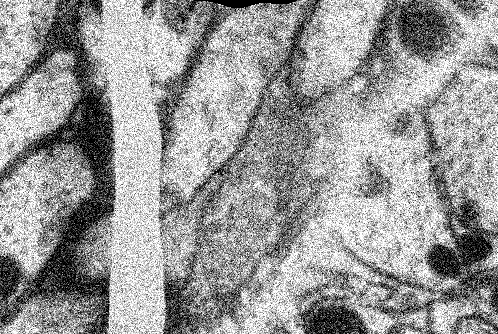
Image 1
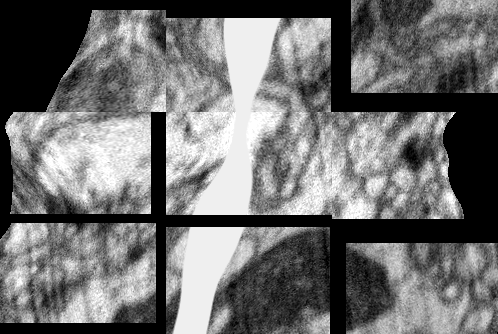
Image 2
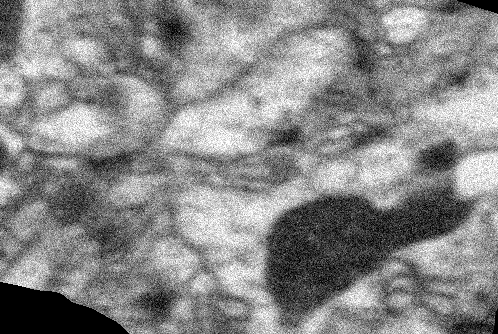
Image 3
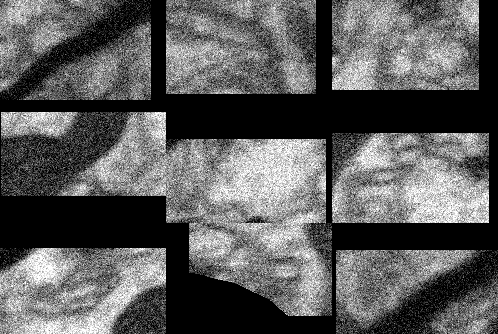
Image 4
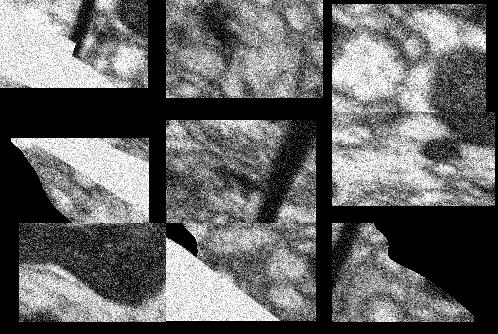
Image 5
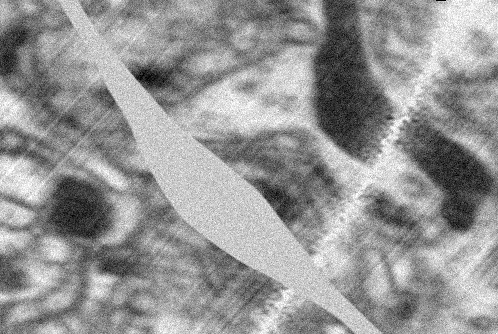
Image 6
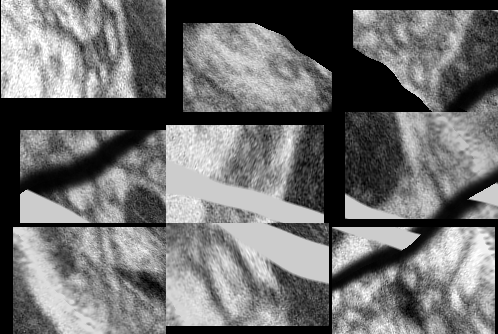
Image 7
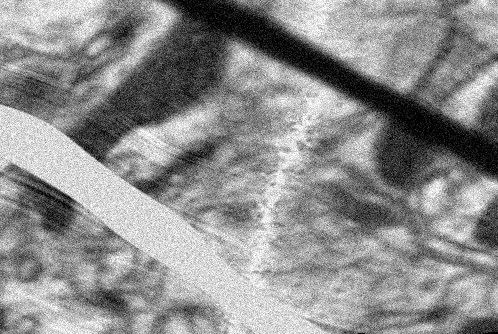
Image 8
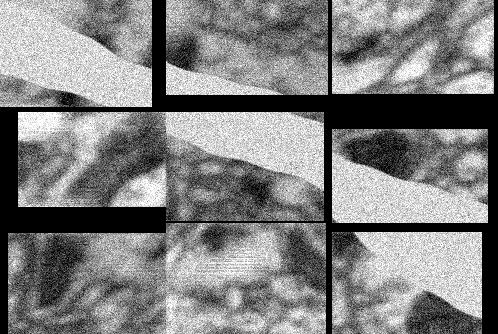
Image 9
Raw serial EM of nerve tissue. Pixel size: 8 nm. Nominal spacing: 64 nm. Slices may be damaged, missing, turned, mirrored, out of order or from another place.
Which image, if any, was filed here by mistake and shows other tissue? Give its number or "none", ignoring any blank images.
1

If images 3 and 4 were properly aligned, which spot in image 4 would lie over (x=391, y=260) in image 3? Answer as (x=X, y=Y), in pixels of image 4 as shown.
(x=74, y=184)

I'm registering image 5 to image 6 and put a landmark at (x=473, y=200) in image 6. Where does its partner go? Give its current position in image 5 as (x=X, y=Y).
(x=440, y=135)

